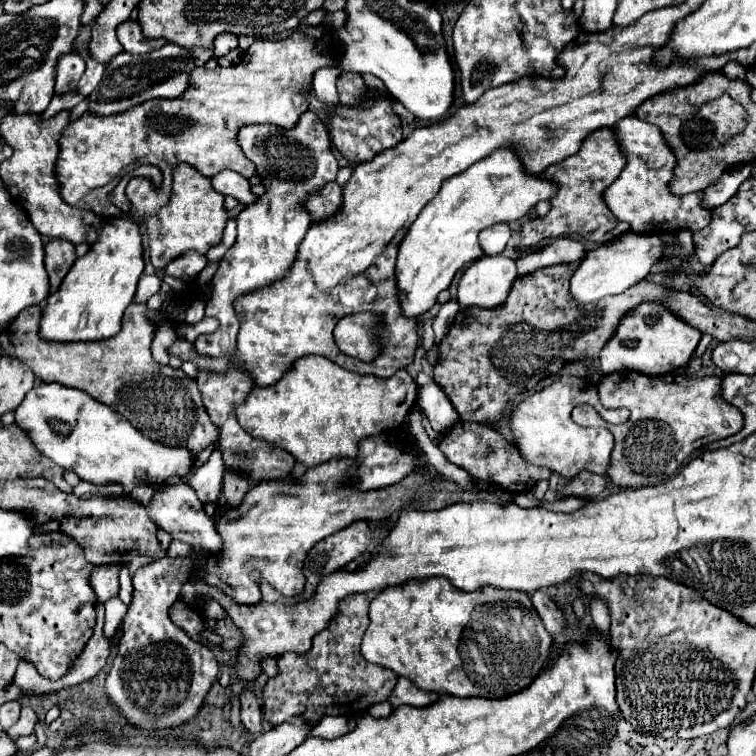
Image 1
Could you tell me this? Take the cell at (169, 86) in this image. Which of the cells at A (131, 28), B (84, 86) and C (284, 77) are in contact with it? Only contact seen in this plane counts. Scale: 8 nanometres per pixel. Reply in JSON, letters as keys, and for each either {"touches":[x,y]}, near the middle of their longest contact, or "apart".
{"A":{"touches":[144,52]},"B":{"touches":[99,81]},"C":{"touches":[148,100]}}

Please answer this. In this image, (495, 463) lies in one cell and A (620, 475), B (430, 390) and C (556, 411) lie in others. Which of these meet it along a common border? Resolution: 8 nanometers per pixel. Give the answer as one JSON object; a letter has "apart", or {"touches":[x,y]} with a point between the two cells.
{"A":"apart","B":{"touches":[449,428]},"C":{"touches":[528,461]}}

